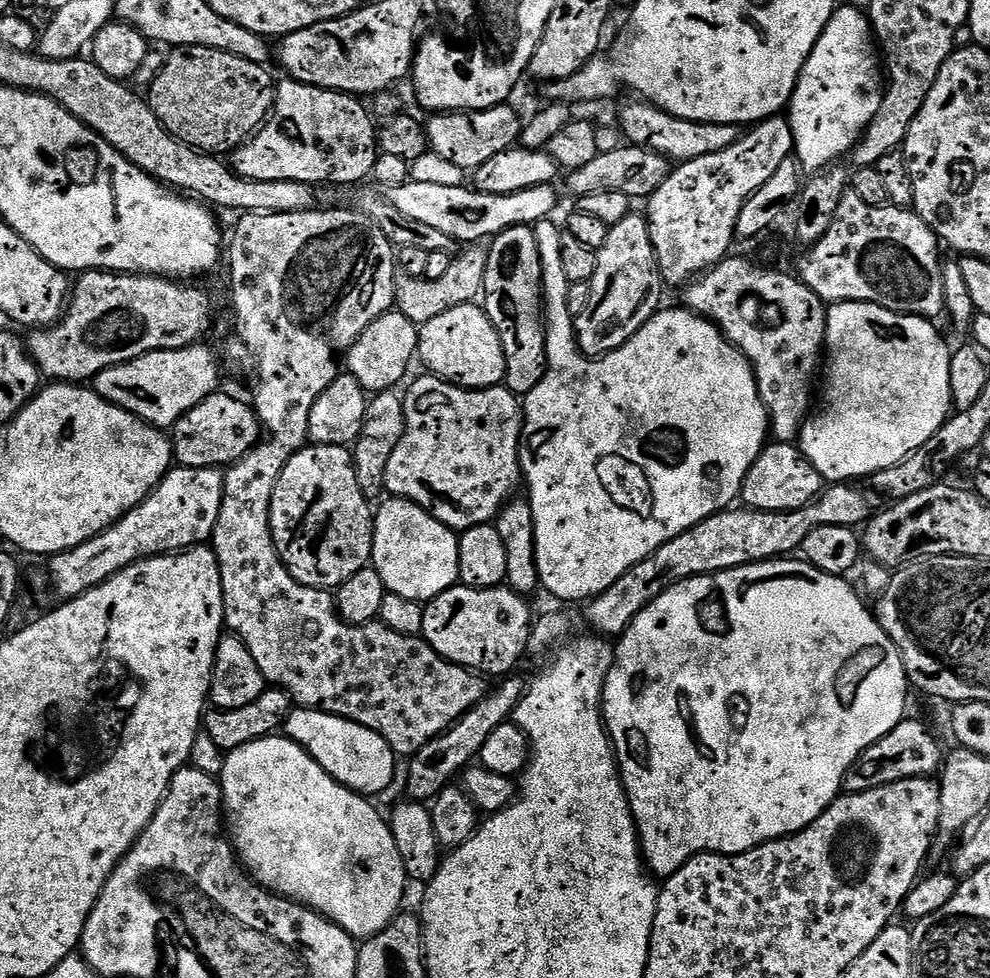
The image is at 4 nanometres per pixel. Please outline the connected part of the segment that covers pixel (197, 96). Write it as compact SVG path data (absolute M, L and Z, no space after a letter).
M178 48L167 53L162 70L150 81L149 92L146 92L148 105L154 110L154 114L158 118L158 122L162 122L162 126L166 126L166 130L170 130L170 134L174 134L182 142L186 142L190 146L194 146L199 152L207 152L209 154L228 154L245 143L259 129L260 125L268 118L272 106L276 102L276 86L277 81L272 80L272 76L268 73L269 69L263 64L255 64L246 58L238 58L229 52L222 50L214 50L213 48Z

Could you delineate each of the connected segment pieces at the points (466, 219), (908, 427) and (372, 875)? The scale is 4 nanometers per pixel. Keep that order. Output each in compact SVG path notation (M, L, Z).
M409 178L402 186L394 186L387 189L386 198L402 214L423 222L426 226L434 226L434 230L442 230L453 242L459 242L464 246L476 246L489 238L498 235L502 230L519 224L539 225L547 221L546 218L556 208L556 192L552 184L534 186L530 190L511 192L510 194L486 194L476 191L475 187L459 188L456 184L439 184L436 180L416 180Z
M847 300L841 304L831 305L827 309L828 321L824 342L827 348L826 368L828 364L828 377L824 380L824 409L820 413L805 420L804 428L798 437L798 447L806 459L812 463L814 470L828 482L856 482L867 478L887 468L893 468L902 462L914 450L918 450L950 419L953 411L952 395L950 394L950 358L952 352L944 345L940 332L935 328L931 319L922 316L906 316L903 312L891 312L877 304L867 304L861 300Z
M273 734L262 740L255 740L246 746L236 748L227 753L224 758L224 769L219 774L220 792L224 796L223 815L226 817L226 832L230 837L230 843L244 869L253 880L269 892L275 892L277 896L283 896L285 900L294 900L305 908L319 912L328 920L334 921L342 930L346 930L353 938L367 938L378 934L395 916L401 915L400 903L404 900L404 887L410 884L406 870L402 866L402 854L398 854L398 846L394 842L394 834L389 821L380 817L380 812L375 808L371 799L365 798L359 792L351 792L346 786L342 786L302 746L289 740L283 734Z

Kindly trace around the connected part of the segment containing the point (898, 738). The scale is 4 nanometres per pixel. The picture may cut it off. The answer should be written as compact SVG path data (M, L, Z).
M905 718L898 726L894 726L894 730L890 730L890 734L886 734L881 740L871 744L854 762L854 766L850 766L844 779L843 791L845 793L865 792L906 778L931 777L939 773L941 768L940 740L933 733L932 736L928 733L928 728L922 721Z

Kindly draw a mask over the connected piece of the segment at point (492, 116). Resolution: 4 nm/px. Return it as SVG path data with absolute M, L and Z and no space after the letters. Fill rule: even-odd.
M498 104L482 111L435 113L427 120L425 128L431 151L446 162L466 170L473 171L495 154L515 147L523 132L523 119L510 104Z

